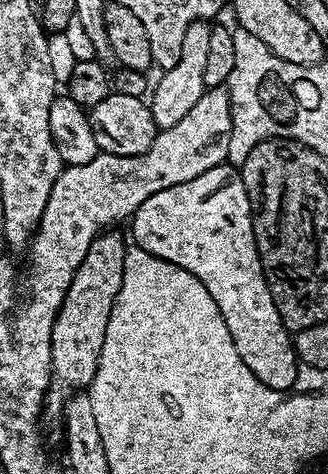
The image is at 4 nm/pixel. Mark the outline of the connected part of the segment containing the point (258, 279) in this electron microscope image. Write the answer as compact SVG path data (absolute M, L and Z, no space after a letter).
M234 165L213 167L200 177L192 177L192 181L160 189L134 210L133 223L133 242L137 246L188 269L212 293L212 301L220 305L224 325L232 333L240 361L264 385L289 392L298 376L298 354L262 272L254 240L254 217L241 170Z

